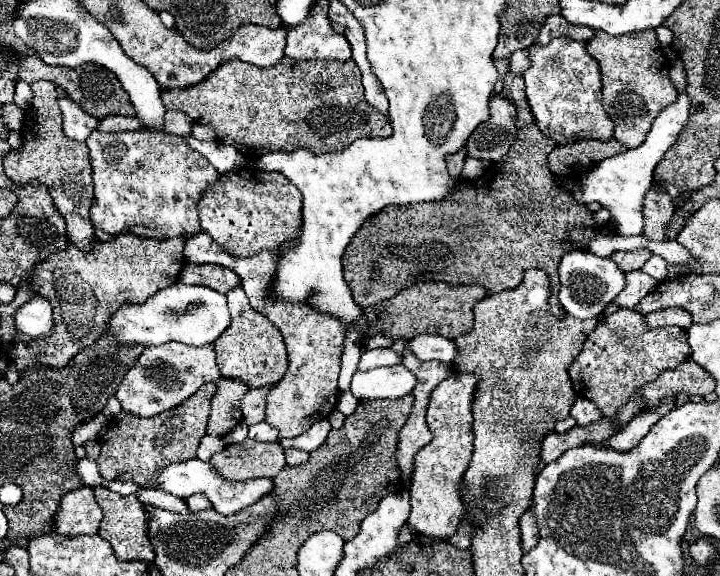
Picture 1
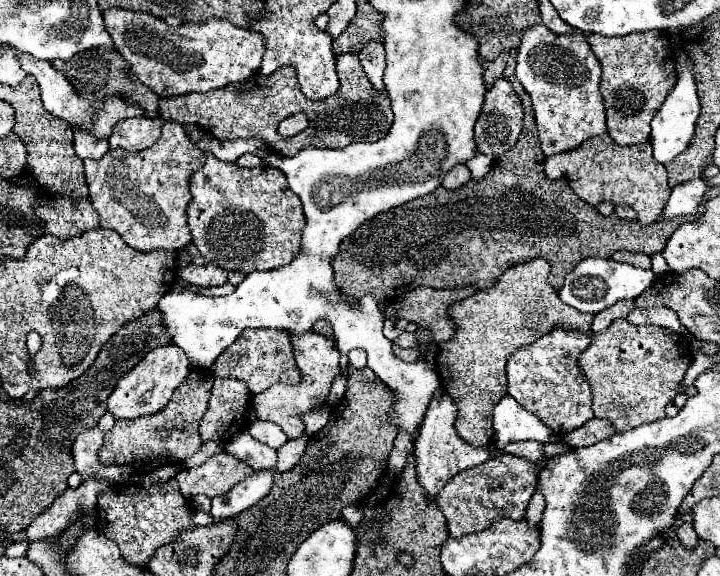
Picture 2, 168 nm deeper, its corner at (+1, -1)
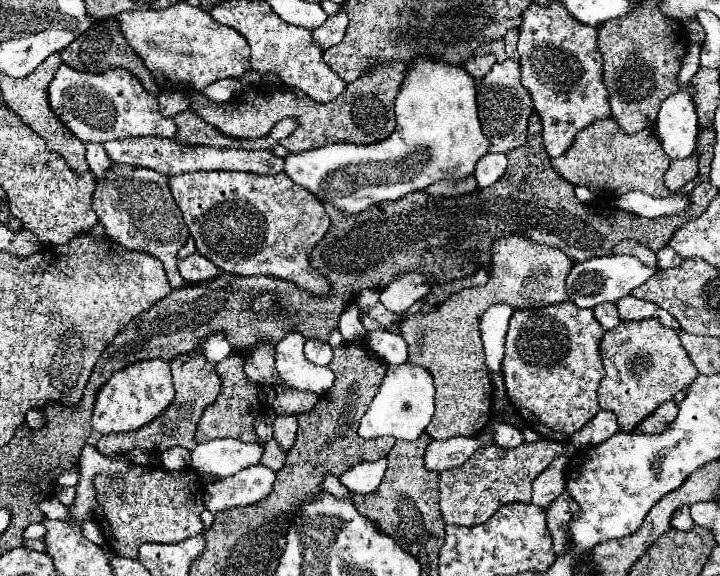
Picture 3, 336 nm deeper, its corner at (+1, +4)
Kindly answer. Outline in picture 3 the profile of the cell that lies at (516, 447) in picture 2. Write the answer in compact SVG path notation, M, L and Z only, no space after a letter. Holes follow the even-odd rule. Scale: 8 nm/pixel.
M492 421L490 427L494 431L496 445L500 445L504 449L512 449L512 447L518 447L524 443L524 435L518 427L512 427L508 423L496 423L496 421Z

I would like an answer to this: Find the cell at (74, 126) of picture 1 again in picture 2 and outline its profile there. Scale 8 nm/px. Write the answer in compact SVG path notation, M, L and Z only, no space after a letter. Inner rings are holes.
M74 130L74 148L80 160L100 160L108 152L108 140L96 140L90 132Z

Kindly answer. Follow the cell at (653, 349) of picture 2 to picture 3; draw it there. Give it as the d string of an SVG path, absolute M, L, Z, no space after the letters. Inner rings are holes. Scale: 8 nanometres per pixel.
M648 317L642 321L622 321L612 331L606 331L600 341L600 353L602 353L602 365L606 371L606 375L598 387L600 407L616 413L620 429L628 431L628 433L634 431L640 425L640 421L644 421L646 415L652 415L652 411L656 411L662 403L674 399L674 395L678 391L682 391L686 385L690 385L698 375L698 369L690 361L684 347L680 345L676 331L670 327L664 327L654 317Z

